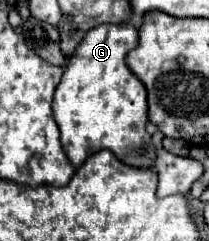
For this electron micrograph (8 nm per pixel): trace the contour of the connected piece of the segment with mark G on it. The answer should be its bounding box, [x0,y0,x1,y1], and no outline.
[53,22,155,168]

